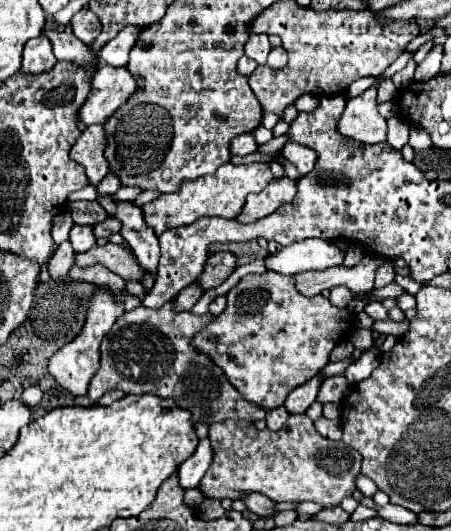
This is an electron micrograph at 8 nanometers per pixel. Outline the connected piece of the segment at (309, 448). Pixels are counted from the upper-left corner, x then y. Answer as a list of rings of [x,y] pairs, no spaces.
[[[291,415],[287,425],[273,433],[269,429],[259,431],[251,421],[219,421],[209,425],[209,441],[213,449],[213,463],[199,483],[199,489],[209,499],[243,499],[249,493],[263,493],[275,503],[279,501],[315,501],[325,507],[335,507],[349,497],[355,487],[355,477],[361,471],[359,451],[347,447],[343,441],[331,441],[321,437],[313,421],[307,415]]]

